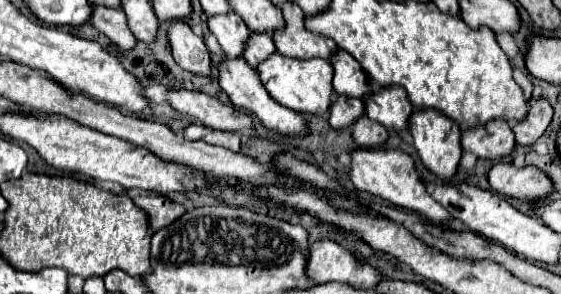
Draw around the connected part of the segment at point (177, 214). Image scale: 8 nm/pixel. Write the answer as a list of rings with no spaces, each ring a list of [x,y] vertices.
[[[148,193],[148,195],[136,195],[134,203],[142,207],[150,215],[150,229],[160,231],[162,227],[168,227],[176,219],[180,219],[186,213],[186,207],[182,203],[172,201],[170,197]]]

